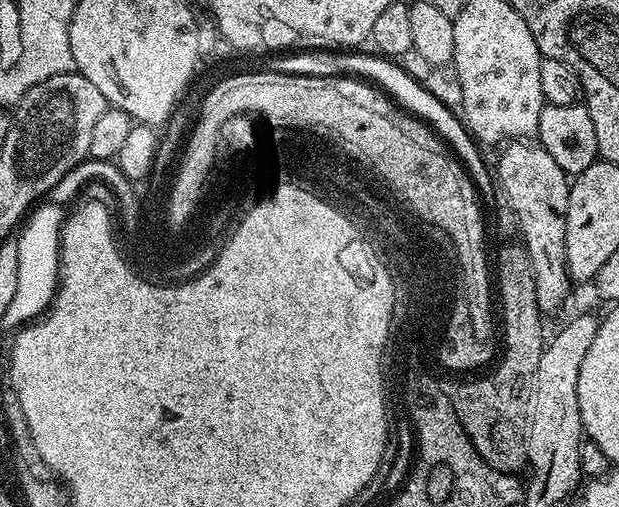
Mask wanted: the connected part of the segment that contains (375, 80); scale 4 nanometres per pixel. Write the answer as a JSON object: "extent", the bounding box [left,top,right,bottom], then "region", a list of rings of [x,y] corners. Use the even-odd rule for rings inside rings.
{"extent":[268,51,495,203],"region":[[[289,51],[284,55],[273,55],[268,68],[274,73],[292,73],[303,77],[335,77],[338,75],[352,75],[358,79],[364,79],[374,86],[380,87],[396,104],[400,105],[406,113],[422,120],[455,154],[458,161],[465,166],[465,171],[473,181],[477,189],[477,195],[482,202],[489,203],[495,193],[495,177],[485,166],[481,158],[478,142],[471,136],[468,128],[463,124],[462,118],[456,112],[452,113],[431,90],[422,82],[416,81],[407,71],[401,69],[398,62],[386,59],[381,55],[364,57],[361,51]]]}

